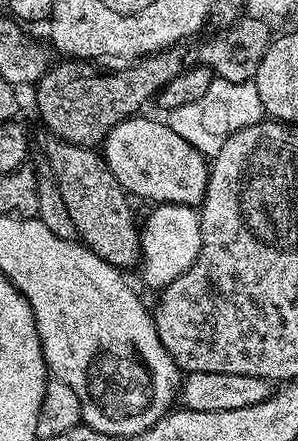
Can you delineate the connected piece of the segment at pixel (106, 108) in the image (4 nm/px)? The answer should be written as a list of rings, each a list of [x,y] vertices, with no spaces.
[[[179,46],[167,47],[164,51],[155,51],[153,55],[145,55],[139,61],[131,65],[120,65],[113,75],[107,75],[104,71],[99,71],[97,64],[92,61],[82,59],[65,58],[64,63],[49,66],[47,73],[35,84],[36,91],[36,111],[40,114],[42,122],[48,126],[47,130],[55,135],[57,139],[65,139],[68,143],[73,143],[79,147],[95,148],[103,144],[104,138],[122,121],[139,116],[140,111],[155,96],[157,91],[161,91],[178,73],[182,73],[186,66],[184,55],[180,52]]]

